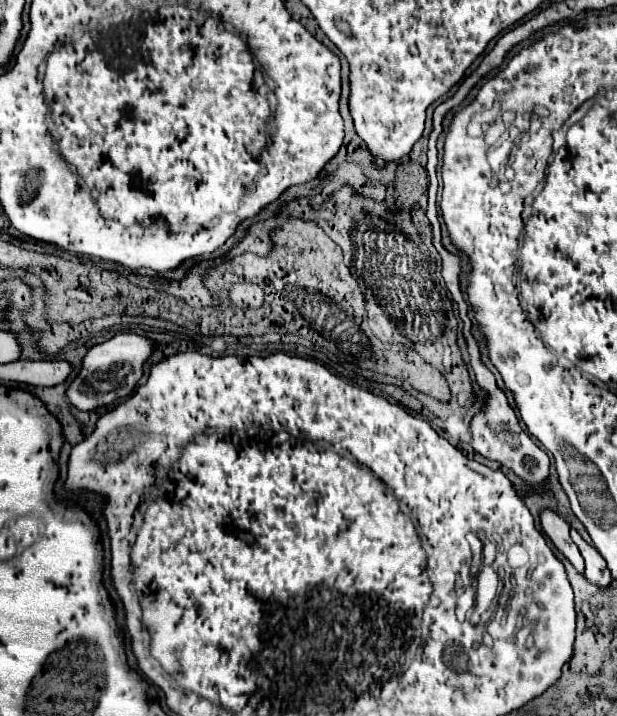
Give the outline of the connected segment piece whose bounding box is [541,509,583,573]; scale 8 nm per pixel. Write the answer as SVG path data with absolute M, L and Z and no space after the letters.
M541 509L541 529L555 543L555 547L565 553L565 557L575 565L575 569L583 573L583 557L569 535L569 523L565 521L565 517L561 517L557 511Z

